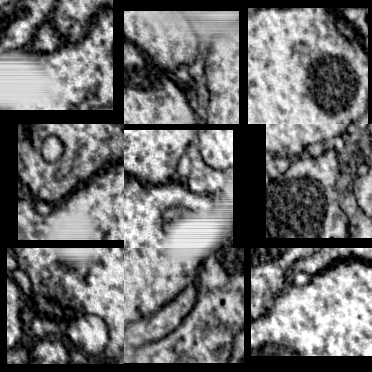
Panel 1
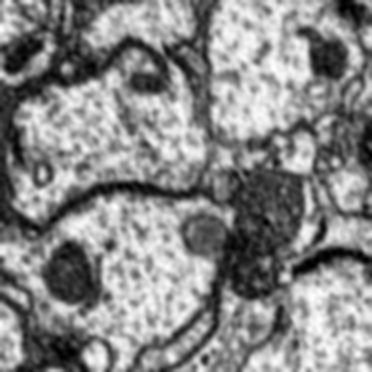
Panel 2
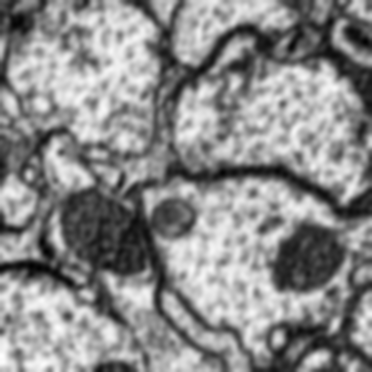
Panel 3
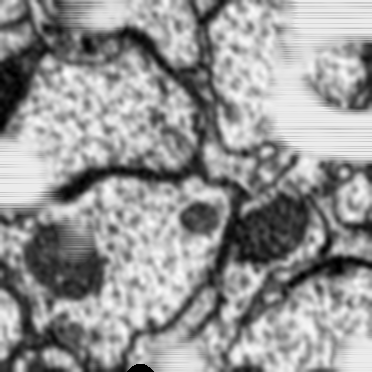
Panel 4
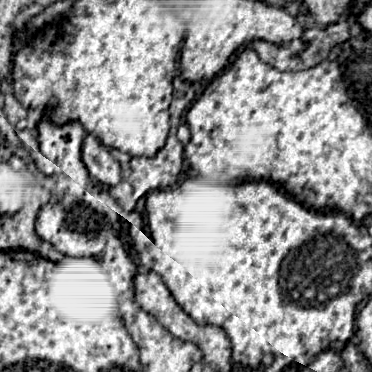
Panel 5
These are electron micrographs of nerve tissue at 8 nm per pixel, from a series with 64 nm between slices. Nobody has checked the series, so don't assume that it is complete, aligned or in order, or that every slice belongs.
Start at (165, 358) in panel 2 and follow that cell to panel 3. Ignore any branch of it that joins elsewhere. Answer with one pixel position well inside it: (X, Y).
(223, 343)

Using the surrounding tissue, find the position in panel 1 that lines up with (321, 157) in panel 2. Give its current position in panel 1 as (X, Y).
(346, 163)

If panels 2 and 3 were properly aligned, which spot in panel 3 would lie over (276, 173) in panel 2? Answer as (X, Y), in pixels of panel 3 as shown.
(87, 190)

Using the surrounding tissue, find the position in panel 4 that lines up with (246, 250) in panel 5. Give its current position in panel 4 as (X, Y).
(137, 242)

